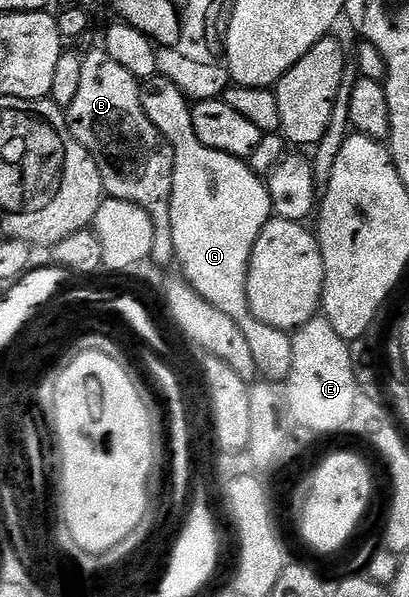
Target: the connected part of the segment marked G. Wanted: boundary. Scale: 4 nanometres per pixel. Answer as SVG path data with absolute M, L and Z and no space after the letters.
M155 75L145 80L141 86L141 95L147 117L159 129L174 153L174 185L171 186L171 237L174 241L177 264L180 263L182 267L181 274L204 300L210 301L216 309L226 313L235 321L238 329L242 330L246 341L249 342L257 374L265 382L283 384L287 382L293 369L292 338L287 332L274 329L273 326L266 325L265 322L252 317L248 301L249 259L261 229L268 223L273 212L268 186L245 160L202 145L202 141L199 141L194 130L191 102L168 78Z

